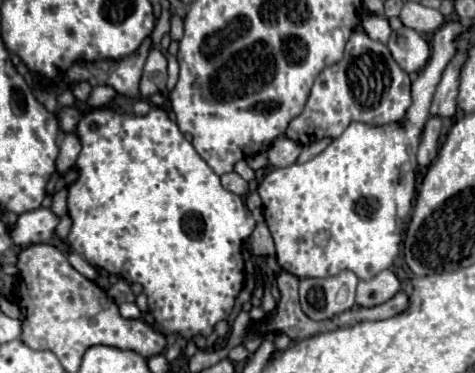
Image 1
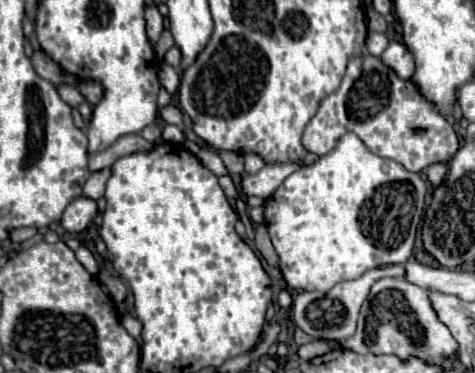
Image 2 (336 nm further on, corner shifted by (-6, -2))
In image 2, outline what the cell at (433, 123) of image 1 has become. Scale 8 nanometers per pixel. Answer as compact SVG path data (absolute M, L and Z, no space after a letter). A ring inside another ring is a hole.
M434 163L434 165L430 165L430 167L428 167L428 181L430 181L434 187L438 187L438 185L442 183L446 171L448 171L448 167L446 167L444 163Z

